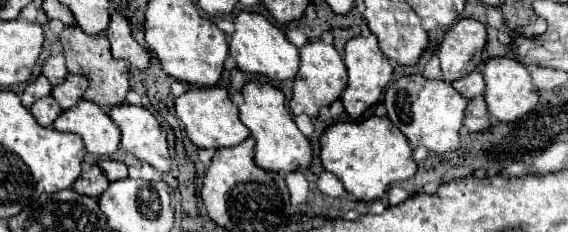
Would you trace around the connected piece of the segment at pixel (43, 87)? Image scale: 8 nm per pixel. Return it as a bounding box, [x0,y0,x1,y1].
[23,75,53,107]

